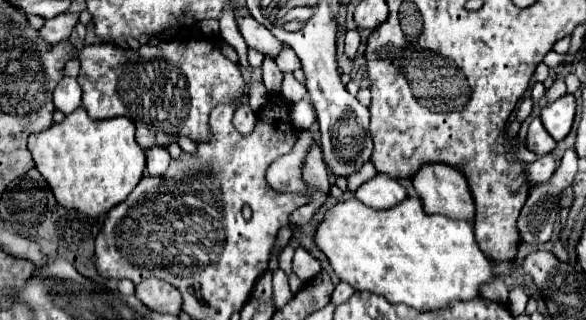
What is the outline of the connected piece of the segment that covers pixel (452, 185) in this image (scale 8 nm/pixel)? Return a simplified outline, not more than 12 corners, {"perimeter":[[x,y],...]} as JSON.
{"perimeter":[[433,163],[413,177],[429,215],[475,219],[467,179]]}

